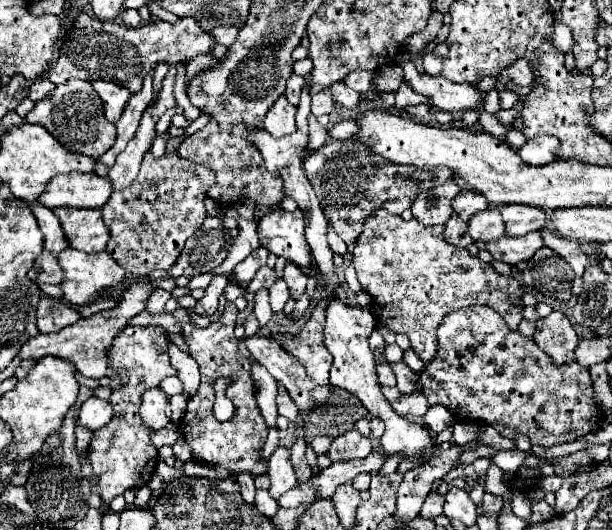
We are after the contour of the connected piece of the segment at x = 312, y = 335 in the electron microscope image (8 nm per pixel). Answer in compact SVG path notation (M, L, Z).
M327 297L327 299L321 299L319 303L317 303L317 307L313 309L313 313L311 313L311 317L307 319L307 323L303 325L303 329L297 333L297 335L291 335L291 333L277 333L277 335L273 335L283 347L285 347L285 351L287 353L291 353L293 357L297 357L297 361L305 367L305 371L307 371L307 375L309 375L309 379L313 381L313 383L317 383L317 385L329 385L329 369L331 369L331 355L329 355L329 351L327 351L327 347L323 345L323 325L325 325L325 303L329 301L331 297Z

